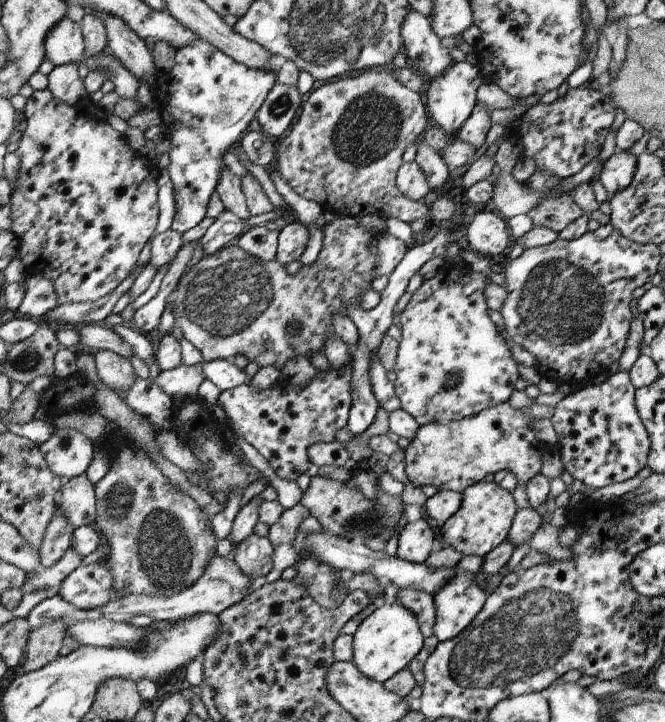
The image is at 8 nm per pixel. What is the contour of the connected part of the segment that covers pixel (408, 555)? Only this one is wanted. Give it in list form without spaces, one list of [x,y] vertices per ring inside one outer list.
[[[425,519],[408,523],[397,537],[393,551],[401,560],[424,563],[432,554],[434,536],[432,528]]]

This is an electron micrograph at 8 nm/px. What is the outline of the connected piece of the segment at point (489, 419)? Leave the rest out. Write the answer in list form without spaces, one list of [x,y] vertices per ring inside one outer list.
[[[506,400],[463,420],[448,424],[430,422],[419,426],[405,450],[406,476],[414,487],[433,486],[438,490],[463,493],[466,488],[483,481],[488,474],[496,475],[502,470],[510,470],[518,480],[512,492],[517,509],[529,508],[526,484],[541,472],[545,454],[545,444],[536,438],[530,422],[551,419],[554,410],[554,406],[543,406],[536,402],[529,407],[514,409]]]

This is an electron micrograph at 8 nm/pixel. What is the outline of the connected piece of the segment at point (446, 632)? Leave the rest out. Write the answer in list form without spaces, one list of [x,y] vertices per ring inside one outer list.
[[[460,570],[433,598],[436,606],[434,635],[439,642],[447,642],[470,626],[488,596],[474,582],[472,573]]]

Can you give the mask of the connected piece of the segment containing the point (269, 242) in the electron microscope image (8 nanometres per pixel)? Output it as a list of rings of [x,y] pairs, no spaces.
[[[254,226],[238,238],[238,246],[248,254],[264,261],[275,261],[279,230],[270,231],[263,226]]]

